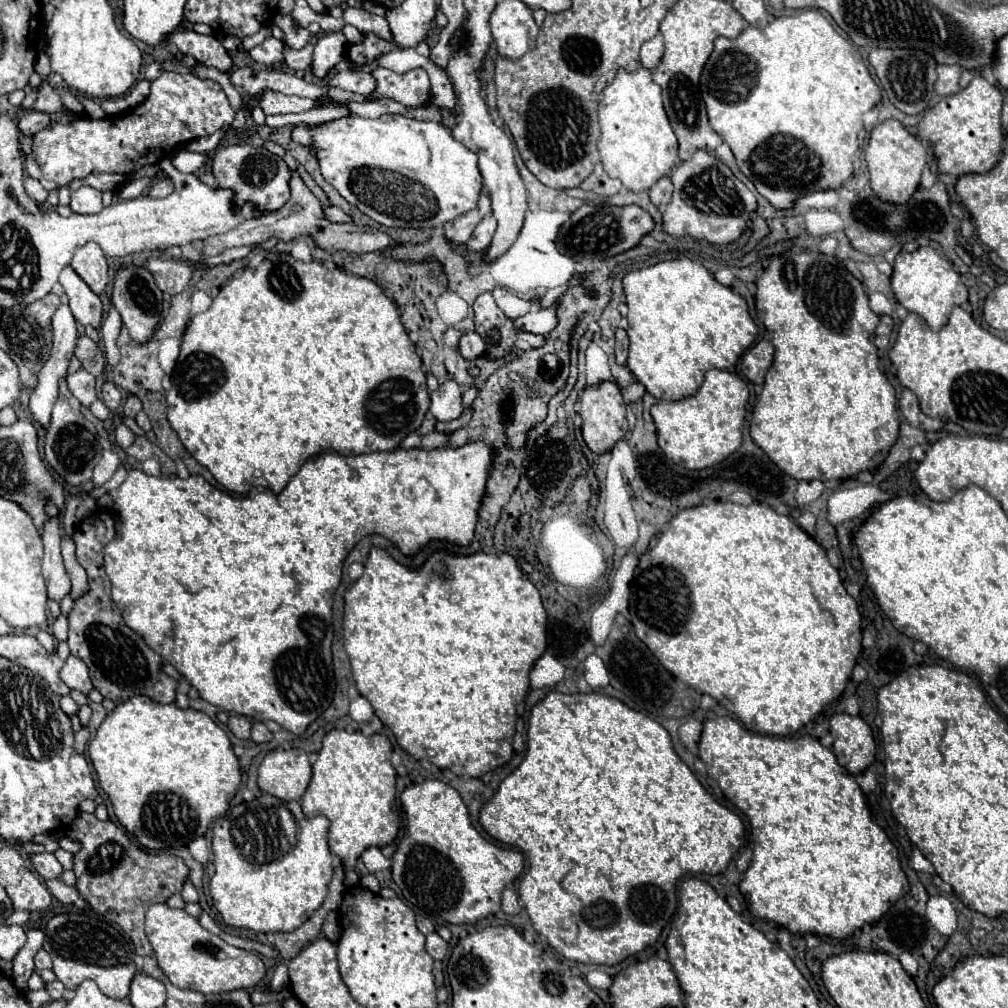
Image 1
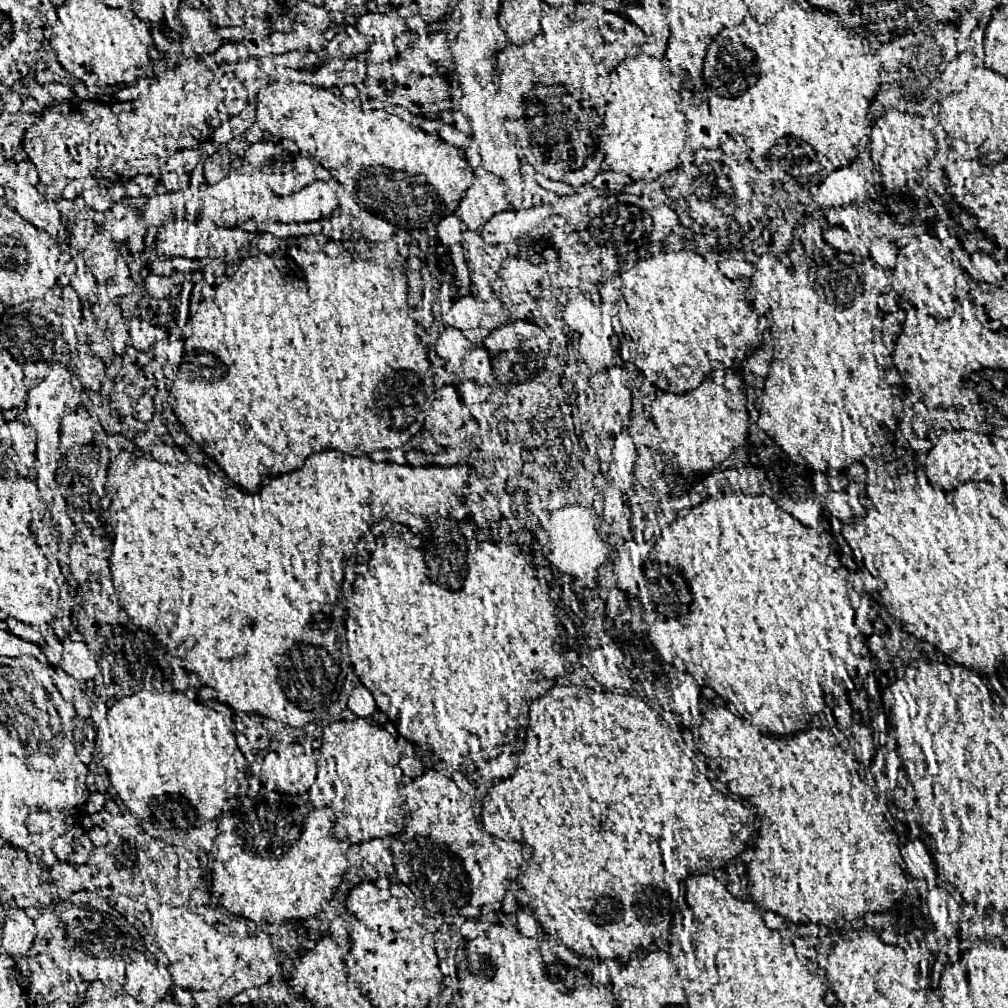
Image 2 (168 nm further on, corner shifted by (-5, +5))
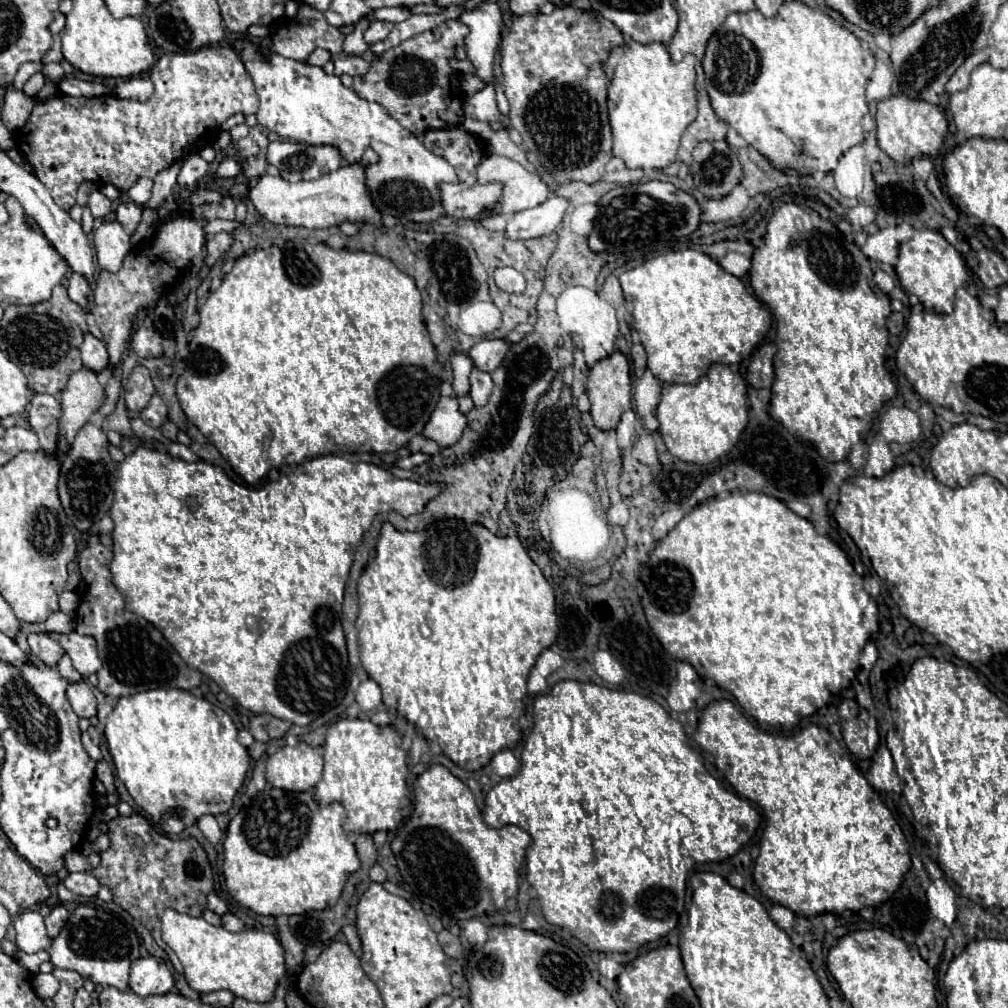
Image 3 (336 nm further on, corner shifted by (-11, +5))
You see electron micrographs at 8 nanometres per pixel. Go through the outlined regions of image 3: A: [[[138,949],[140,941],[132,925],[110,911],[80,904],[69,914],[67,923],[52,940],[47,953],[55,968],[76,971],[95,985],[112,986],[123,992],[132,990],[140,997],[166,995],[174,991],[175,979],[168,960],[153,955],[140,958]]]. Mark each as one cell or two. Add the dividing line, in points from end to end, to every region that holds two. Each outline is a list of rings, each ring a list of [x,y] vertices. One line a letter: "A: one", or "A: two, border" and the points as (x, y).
A: two, border (139, 958), (130, 965), (128, 972), (129, 989)

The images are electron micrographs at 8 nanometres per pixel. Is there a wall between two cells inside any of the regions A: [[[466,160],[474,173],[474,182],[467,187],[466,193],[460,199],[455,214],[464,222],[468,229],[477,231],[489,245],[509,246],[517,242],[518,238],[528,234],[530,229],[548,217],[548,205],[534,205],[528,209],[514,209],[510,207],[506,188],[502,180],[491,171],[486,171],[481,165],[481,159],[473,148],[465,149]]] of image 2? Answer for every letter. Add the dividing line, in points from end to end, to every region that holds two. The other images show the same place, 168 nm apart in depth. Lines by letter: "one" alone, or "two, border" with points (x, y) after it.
A: two, border (509, 207), (500, 210), (482, 228), (481, 233)

